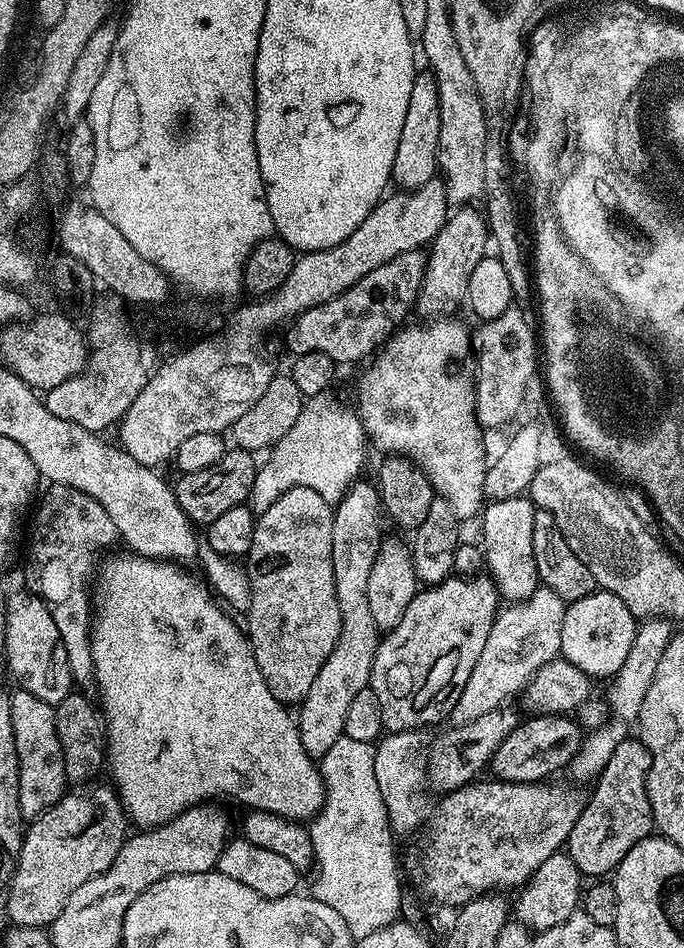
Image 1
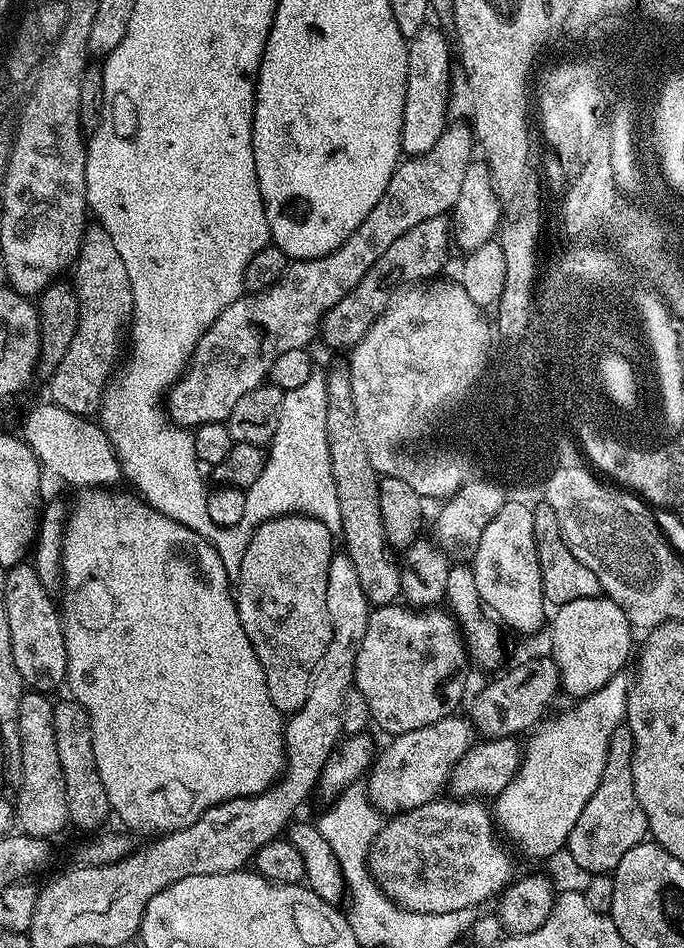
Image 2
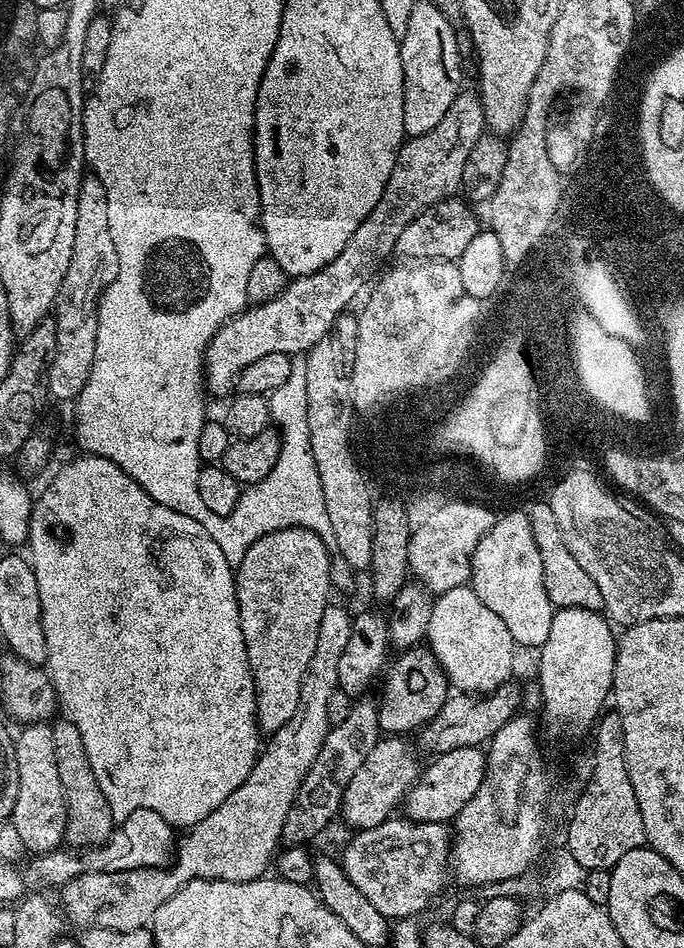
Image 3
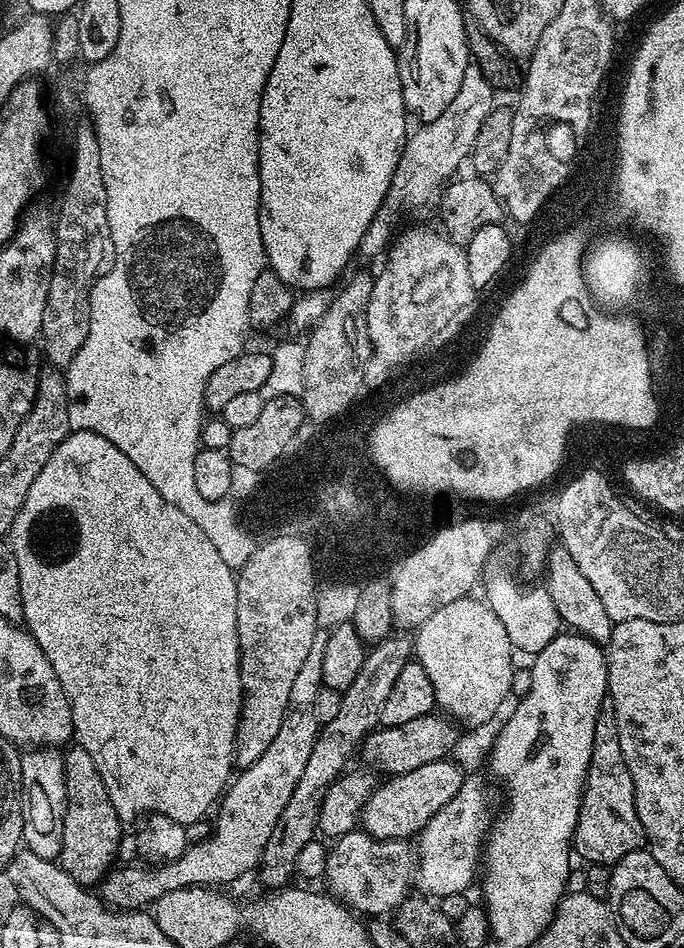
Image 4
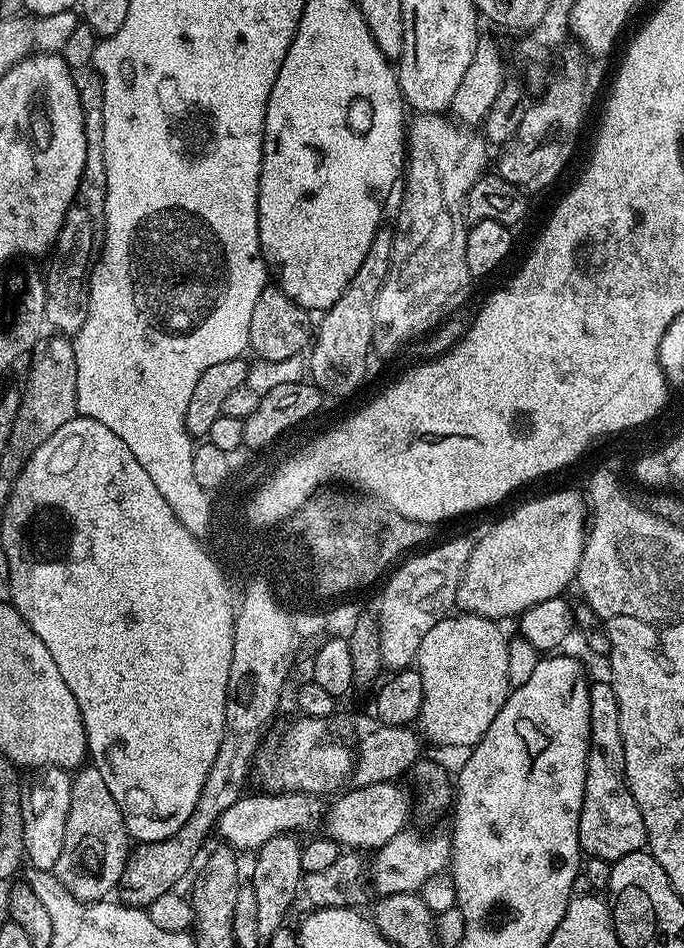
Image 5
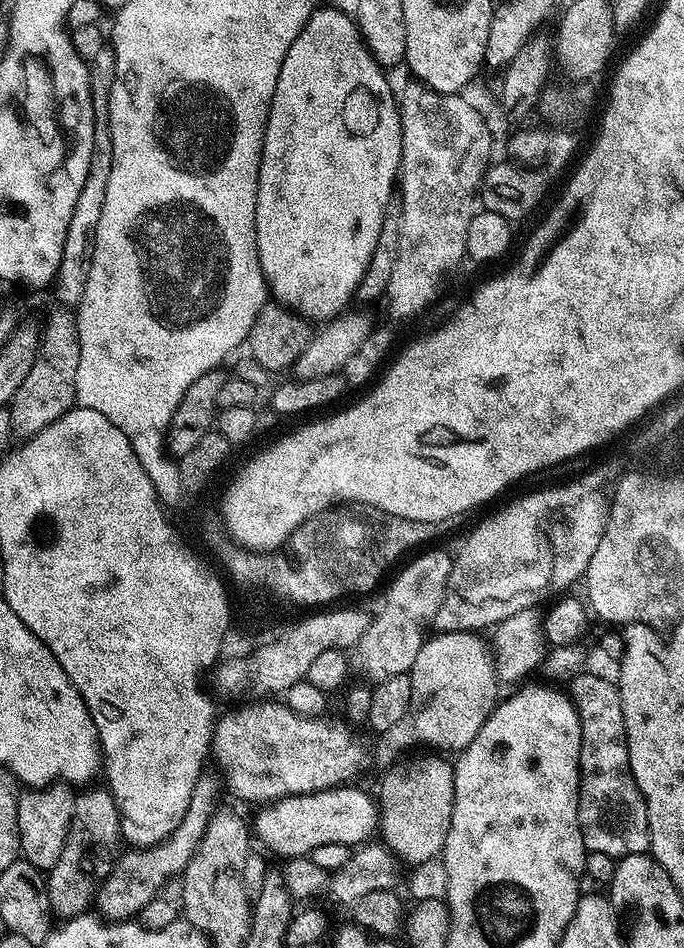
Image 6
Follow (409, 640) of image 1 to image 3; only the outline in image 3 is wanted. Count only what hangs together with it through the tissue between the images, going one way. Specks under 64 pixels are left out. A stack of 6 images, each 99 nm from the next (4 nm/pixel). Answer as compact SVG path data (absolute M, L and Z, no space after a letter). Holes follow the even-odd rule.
M427 647L406 648L396 661L389 663L384 680L384 693L378 696L380 710L380 731L384 734L415 733L448 701L450 685L445 672L440 668L434 653ZM392 664L392 665L391 665ZM388 672L388 677L387 676Z

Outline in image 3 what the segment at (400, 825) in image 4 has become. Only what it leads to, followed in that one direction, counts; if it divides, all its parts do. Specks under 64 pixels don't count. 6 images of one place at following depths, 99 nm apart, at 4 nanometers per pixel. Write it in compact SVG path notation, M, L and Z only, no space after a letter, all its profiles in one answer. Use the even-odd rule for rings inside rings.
M479 747L463 748L435 757L431 762L433 764L423 769L422 775L404 797L403 815L417 822L443 824L455 821L462 806L466 806L466 802L470 802L470 798L474 798L474 794L478 794L478 790L484 784L485 753Z

